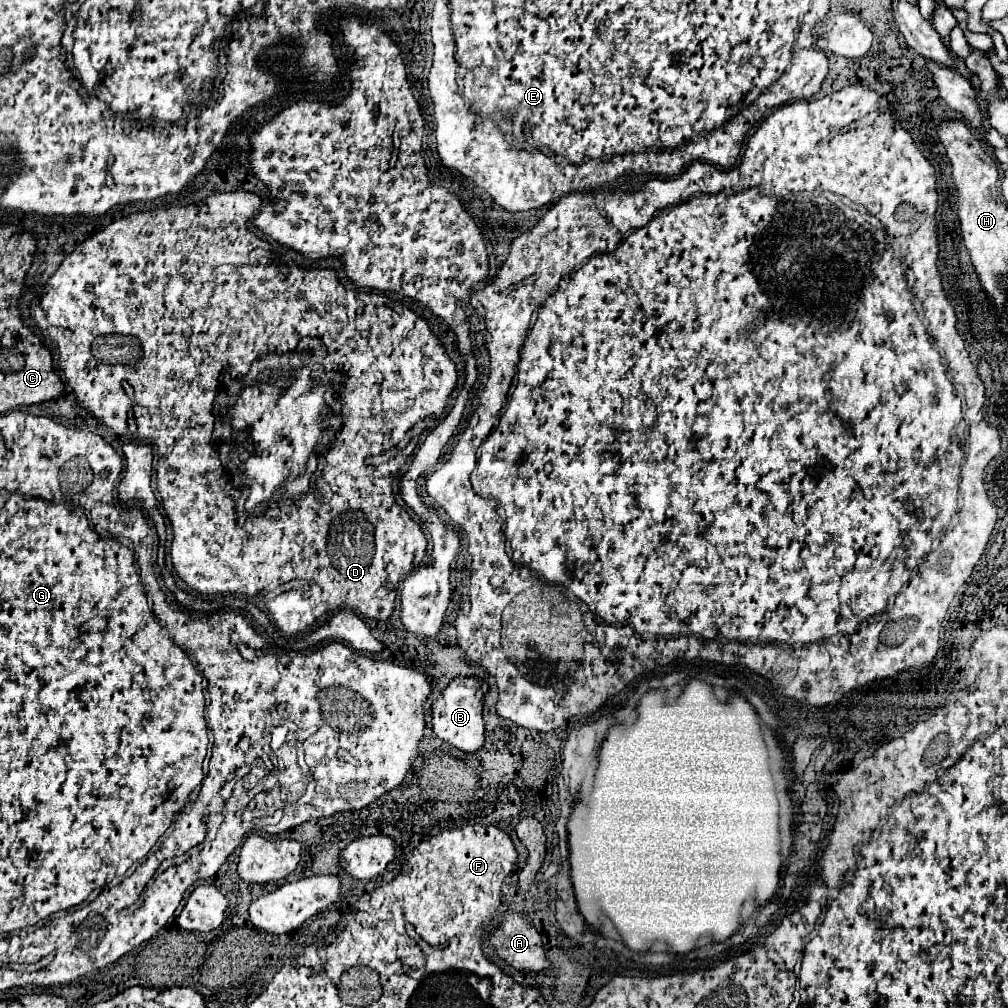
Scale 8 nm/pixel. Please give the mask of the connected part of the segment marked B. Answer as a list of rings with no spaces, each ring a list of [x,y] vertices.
[[[454,678],[432,704],[432,730],[436,736],[464,752],[476,752],[484,744],[484,722],[482,722],[482,698],[476,696],[476,688],[468,688],[464,678]]]

